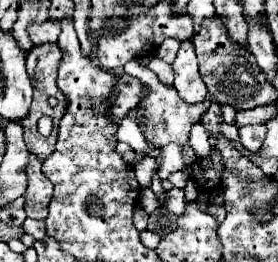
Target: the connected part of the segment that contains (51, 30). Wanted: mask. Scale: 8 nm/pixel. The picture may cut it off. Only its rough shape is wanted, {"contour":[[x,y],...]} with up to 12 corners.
{"contour":[[32,22],[28,36],[34,44],[56,42],[58,22]]}

